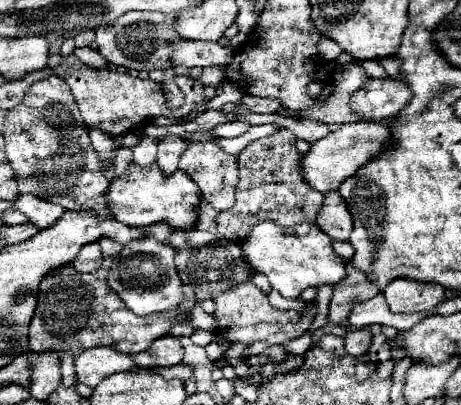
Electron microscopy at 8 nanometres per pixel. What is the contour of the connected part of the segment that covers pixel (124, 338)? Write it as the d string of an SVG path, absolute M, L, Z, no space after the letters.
M70 265L56 267L48 271L38 289L38 307L30 323L30 349L32 351L72 351L78 357L82 351L110 345L124 353L144 351L144 347L152 345L152 339L170 333L174 323L180 323L188 311L170 311L164 315L132 315L120 303L120 297L106 285L106 273L92 273L92 279L82 279L78 271Z

